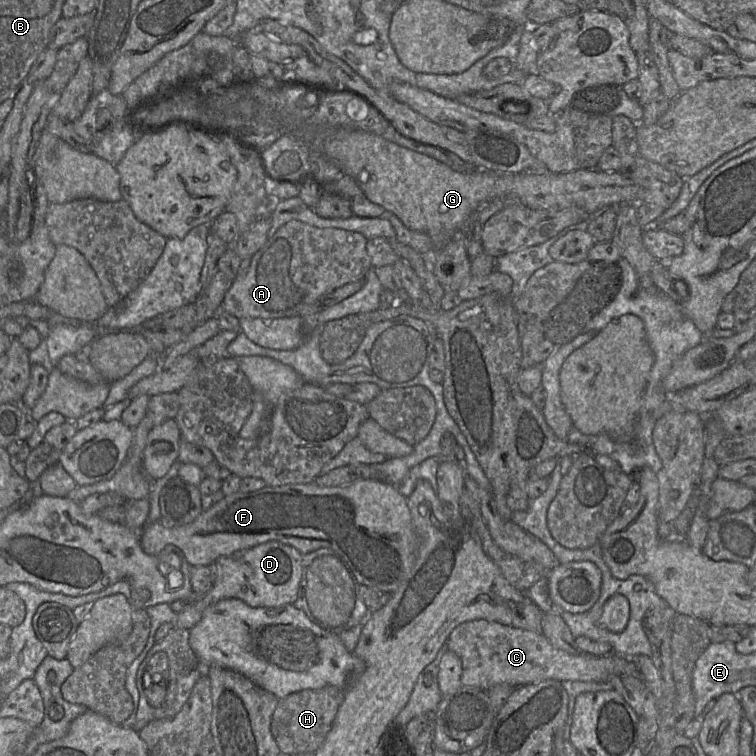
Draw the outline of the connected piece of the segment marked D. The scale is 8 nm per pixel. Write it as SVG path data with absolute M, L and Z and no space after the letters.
M268 541L235 555L219 557L215 561L218 573L212 588L203 597L188 601L177 613L175 627L192 628L201 620L209 606L228 598L242 600L252 607L280 607L293 604L298 596L302 576L302 556L291 545Z

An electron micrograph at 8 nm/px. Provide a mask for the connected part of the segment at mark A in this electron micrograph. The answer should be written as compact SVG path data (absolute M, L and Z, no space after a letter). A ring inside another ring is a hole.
M292 220L281 226L272 236L268 237L265 244L250 258L249 264L246 269L238 270L237 276L226 292L222 302L222 307L227 313L237 317L239 320L242 318L284 318L290 316L298 316L298 311L306 305L316 302L321 296L338 289L346 284L365 279L368 272L372 268L370 256L367 252L367 238L358 232L351 232L338 228L319 228Z

